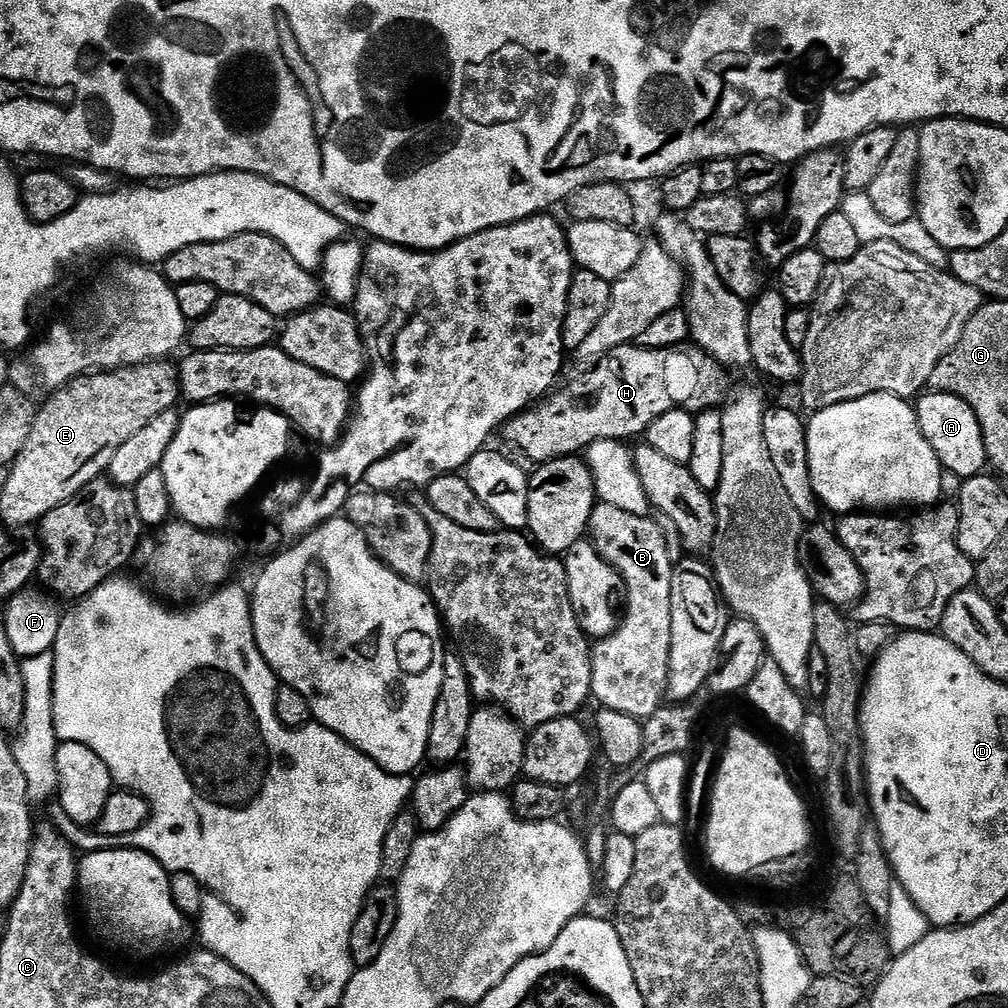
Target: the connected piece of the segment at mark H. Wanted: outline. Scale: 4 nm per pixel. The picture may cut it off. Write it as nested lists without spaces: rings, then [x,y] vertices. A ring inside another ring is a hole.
[[[635,343],[623,344],[610,354],[606,354],[591,365],[581,376],[576,376],[568,385],[557,387],[547,398],[535,406],[513,416],[502,429],[505,436],[518,451],[533,460],[533,465],[549,464],[563,456],[583,453],[591,444],[599,440],[619,440],[632,442],[635,436],[643,437],[648,427],[662,414],[680,408],[684,412],[699,414],[719,405],[720,391],[724,380],[720,377],[721,365],[717,364],[707,352],[695,346],[679,348],[642,348]]]

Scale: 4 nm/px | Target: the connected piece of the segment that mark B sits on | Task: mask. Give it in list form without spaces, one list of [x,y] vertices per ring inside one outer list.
[[[597,503],[588,523],[587,535],[604,561],[620,575],[626,603],[622,608],[622,619],[614,634],[604,640],[595,641],[592,648],[592,696],[600,708],[619,710],[630,714],[638,721],[645,721],[665,703],[670,670],[670,586],[672,585],[672,564],[667,554],[665,533],[656,529],[648,516],[626,514],[618,506]]]

